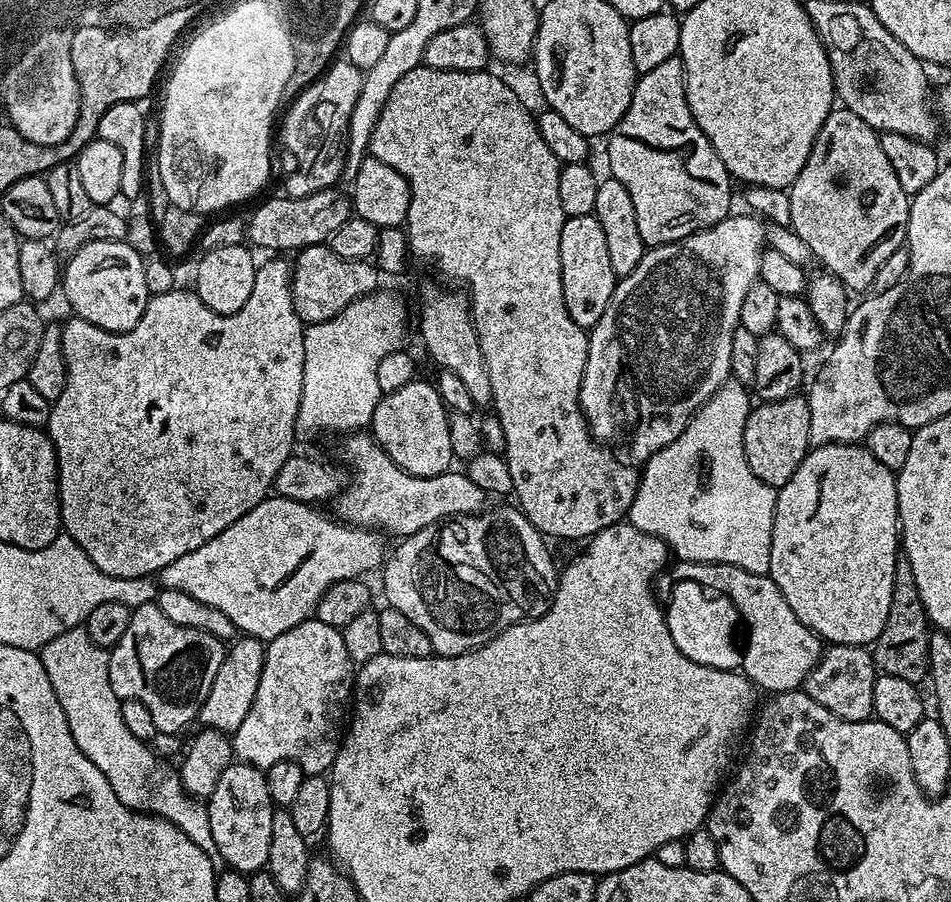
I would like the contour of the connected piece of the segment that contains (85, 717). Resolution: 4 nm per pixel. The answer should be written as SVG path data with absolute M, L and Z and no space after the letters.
M83 627L58 634L58 638L38 652L42 666L46 666L46 678L50 678L50 686L54 686L58 706L62 706L66 714L70 734L74 742L78 742L78 750L82 750L82 754L86 754L86 758L90 758L90 762L106 774L106 782L110 782L110 790L114 790L122 806L168 820L178 826L178 830L182 830L182 834L186 834L186 838L190 838L202 854L214 862L219 861L218 846L210 831L207 803L185 792L179 771L173 765L171 768L156 760L155 754L148 749L151 747L145 741L134 738L126 727L120 709L122 701L110 686L108 653L109 649L98 647Z

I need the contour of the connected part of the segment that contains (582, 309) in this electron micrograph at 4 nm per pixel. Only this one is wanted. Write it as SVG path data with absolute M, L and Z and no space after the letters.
M595 214L590 216L570 216L562 226L562 294L566 298L566 310L574 322L585 330L591 330L606 311L614 294L618 277L610 266L610 253L606 247L606 237L602 222Z

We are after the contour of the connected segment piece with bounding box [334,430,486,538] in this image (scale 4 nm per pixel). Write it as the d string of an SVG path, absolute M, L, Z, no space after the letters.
M361 430L345 435L343 440L344 458L342 460L350 475L347 477L344 488L334 500L336 505L334 515L343 524L350 524L354 528L375 530L380 534L393 532L396 538L403 538L413 536L423 528L439 525L454 516L473 516L475 512L485 511L486 493L478 490L474 482L470 482L467 471L449 470L437 476L412 476L406 470L399 468L390 458L390 454L386 454L386 450L382 450L382 446L376 443L375 436L367 431Z

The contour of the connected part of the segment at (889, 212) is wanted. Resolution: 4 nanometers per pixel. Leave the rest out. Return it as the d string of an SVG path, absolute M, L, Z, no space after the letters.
M833 107L825 115L824 125L816 130L814 142L809 147L806 166L800 168L798 178L787 193L790 198L790 228L806 242L813 257L821 260L828 267L825 269L853 293L867 293L882 262L886 262L894 250L905 247L910 198L906 190L902 190L894 175L894 166L890 166L886 153L882 151L879 135L846 107Z

